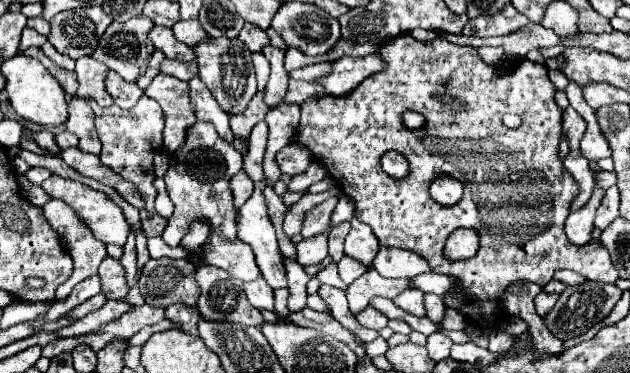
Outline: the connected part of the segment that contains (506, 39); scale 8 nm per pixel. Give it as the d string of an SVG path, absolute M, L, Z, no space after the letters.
M528 23L524 25L522 29L518 29L516 33L510 33L510 35L502 35L502 37L486 37L486 39L480 39L480 37L466 37L466 35L450 35L450 33L438 33L438 31L426 31L426 29L414 29L410 33L414 39L420 39L420 41L428 41L428 39L436 39L436 37L444 37L452 43L458 43L458 45L472 45L472 47L484 47L484 45L490 45L490 47L502 47L508 55L508 59L516 61L516 59L524 59L526 53L530 49L540 49L540 47L554 47L558 45L558 37L544 29L542 25L538 23Z

